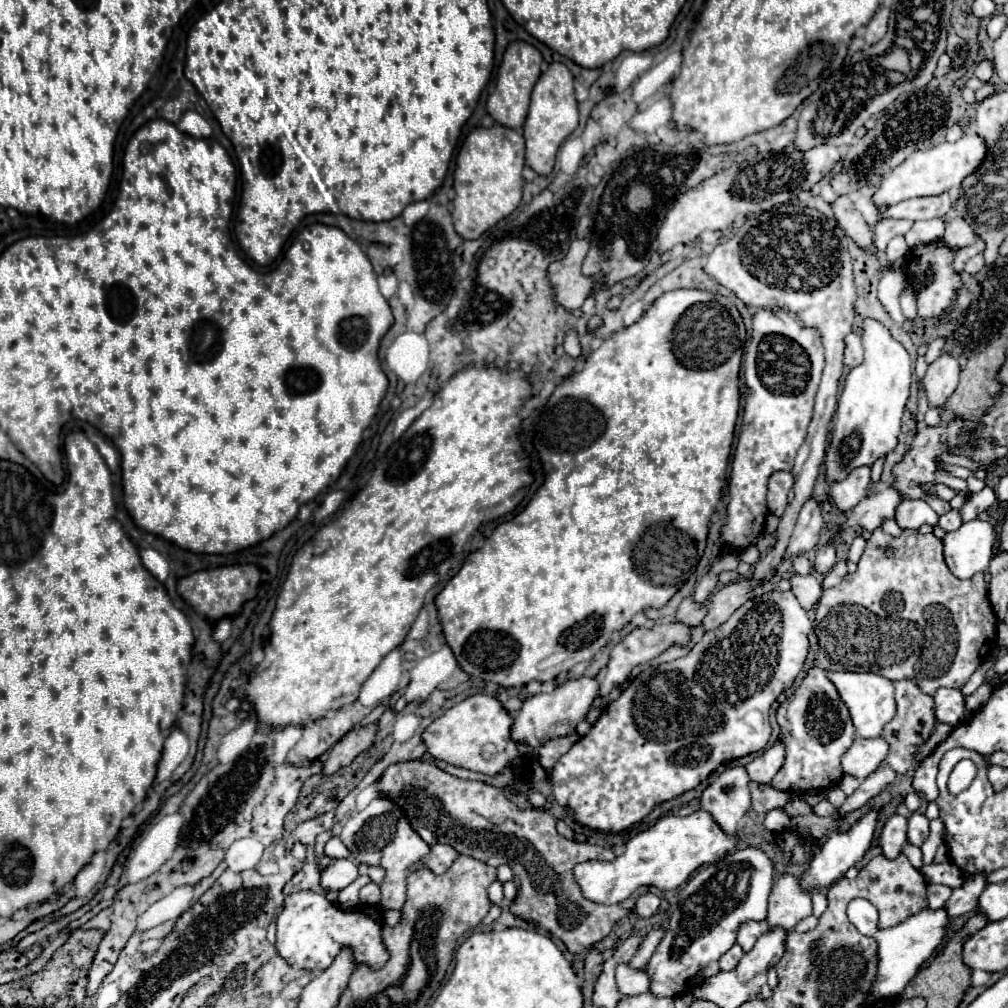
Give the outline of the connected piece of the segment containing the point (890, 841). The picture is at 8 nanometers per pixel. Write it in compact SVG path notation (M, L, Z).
M900 814L890 816L884 824L880 834L880 846L886 858L896 858L902 852L902 846L906 844L906 824L908 820Z

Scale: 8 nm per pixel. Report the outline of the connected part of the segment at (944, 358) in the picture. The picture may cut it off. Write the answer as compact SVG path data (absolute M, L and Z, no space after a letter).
M942 352L932 364L928 364L924 386L928 392L930 406L940 406L940 402L944 402L944 398L948 398L952 390L956 390L958 374L958 358L952 352Z

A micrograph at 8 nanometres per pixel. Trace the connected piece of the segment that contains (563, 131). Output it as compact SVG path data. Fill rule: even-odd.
M552 62L546 68L546 72L540 74L532 90L528 118L522 128L522 134L526 138L526 164L534 168L538 174L550 174L560 144L574 132L576 126L578 126L578 102L574 98L574 78L562 62Z

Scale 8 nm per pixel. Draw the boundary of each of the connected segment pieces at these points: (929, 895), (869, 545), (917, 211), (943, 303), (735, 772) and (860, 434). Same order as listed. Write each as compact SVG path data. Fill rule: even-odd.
M928 884L926 886L926 900L928 900L928 908L930 910L938 910L944 906L944 898L948 898L948 894L952 894L952 888L944 886L944 884Z
M880 528L866 540L866 550L858 562L854 574L846 574L844 580L824 590L816 620L816 662L830 672L874 672L892 682L916 680L918 688L932 696L940 686L962 688L974 670L988 658L988 652L996 646L998 618L992 610L986 590L984 574L976 574L968 580L958 580L946 566L942 554L942 540L934 534L920 534L918 530L904 530L900 536L884 534ZM886 550L892 550L892 556Z
M948 194L926 196L926 198L910 198L896 206L884 210L882 218L908 218L908 220L930 220L940 218L950 210L952 202Z
M934 242L928 246L920 246L908 252L908 270L910 276L918 276L922 272L928 272L928 282L924 284L922 290L916 292L916 302L918 302L918 316L920 318L940 318L952 304L956 290L962 286L960 282L960 274L956 274L952 270L952 258L954 258L956 250L948 250L948 246L944 246L942 242Z
M734 766L724 770L700 796L700 808L706 810L724 834L736 834L738 822L750 810L748 774L744 768Z
M862 320L862 348L864 360L862 364L850 368L844 380L844 390L838 398L836 414L832 418L834 432L824 462L828 482L844 478L844 474L856 466L872 466L876 458L886 456L896 448L900 418L910 396L912 360L906 348L894 340L890 330L880 320Z

